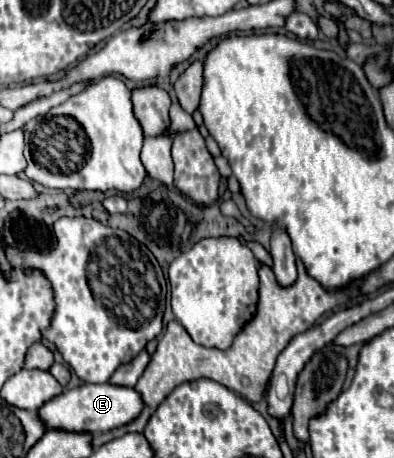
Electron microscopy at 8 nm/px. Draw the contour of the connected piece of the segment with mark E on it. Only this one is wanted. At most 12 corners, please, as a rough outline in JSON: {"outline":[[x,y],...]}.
{"outline":[[82,384],[46,402],[46,426],[104,432],[132,422],[136,388]]}

